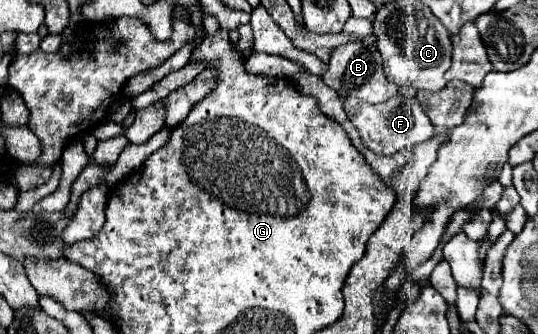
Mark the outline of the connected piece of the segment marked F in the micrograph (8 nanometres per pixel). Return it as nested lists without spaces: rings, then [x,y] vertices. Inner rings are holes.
[[[396,96],[386,100],[384,104],[364,104],[356,98],[346,98],[344,100],[344,112],[348,114],[350,122],[358,128],[362,142],[376,154],[382,156],[390,156],[396,154],[400,150],[412,148],[420,142],[426,142],[434,136],[434,128],[430,130],[430,118],[424,114],[422,106],[418,102],[414,102],[414,98],[406,98],[406,96]]]

